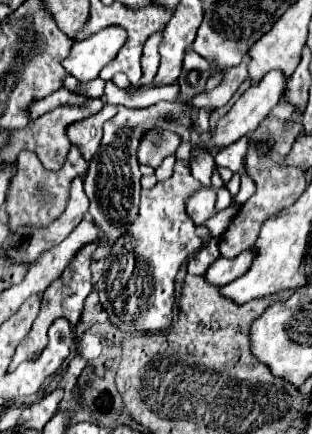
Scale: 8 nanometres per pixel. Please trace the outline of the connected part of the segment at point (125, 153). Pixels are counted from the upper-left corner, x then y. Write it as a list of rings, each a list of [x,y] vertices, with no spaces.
[[[180,101],[156,103],[146,109],[128,109],[128,107],[120,105],[118,113],[104,123],[104,141],[100,145],[100,151],[92,157],[88,171],[86,171],[86,181],[84,181],[86,193],[90,197],[90,215],[102,231],[98,249],[92,255],[94,261],[106,259],[110,253],[110,245],[114,245],[114,241],[118,237],[122,237],[122,233],[126,233],[126,229],[138,217],[142,173],[138,173],[136,149],[138,149],[138,141],[142,139],[144,131],[154,129],[154,127],[176,131],[182,137],[182,145],[176,151],[176,159],[186,161],[190,157],[190,127],[192,127],[192,123],[194,123],[194,119],[190,115],[190,109],[184,107]]]

